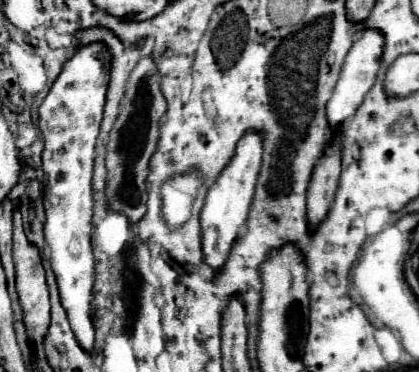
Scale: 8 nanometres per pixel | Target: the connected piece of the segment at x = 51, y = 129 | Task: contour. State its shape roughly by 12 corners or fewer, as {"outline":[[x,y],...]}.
{"outline":[[80,47],[40,105],[44,237],[94,353],[92,169],[110,53]]}

